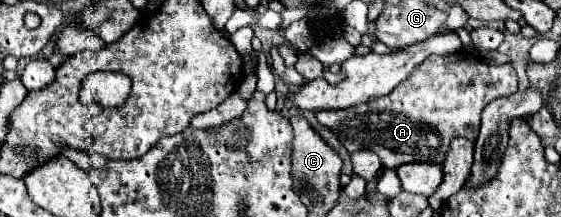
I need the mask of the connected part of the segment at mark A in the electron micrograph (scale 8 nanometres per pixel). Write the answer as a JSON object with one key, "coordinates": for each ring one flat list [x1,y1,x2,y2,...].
{"coordinates":[[465,50,449,56,429,56,423,64,417,66,409,80,403,80,391,94,371,98,365,104,357,104,341,110,319,110,317,120,327,126,347,148,349,154,357,150,371,150,381,158,383,168,397,170,401,164,409,162,431,162,441,164,449,150,449,142,457,136,475,140,481,124,483,108,503,96,517,92,517,74,511,64,489,66,479,56,473,56]]}

